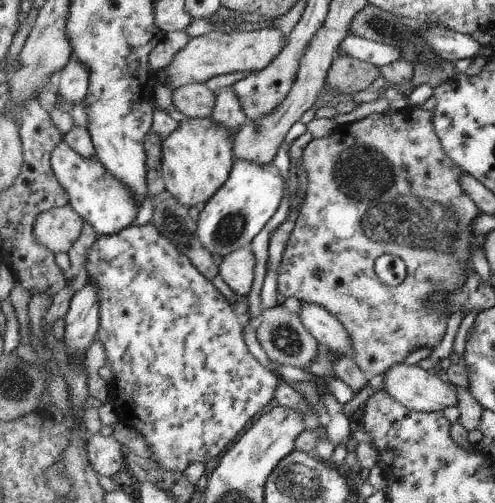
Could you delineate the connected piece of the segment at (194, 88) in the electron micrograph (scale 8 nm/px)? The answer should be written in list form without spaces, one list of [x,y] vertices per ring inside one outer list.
[[[188,83],[172,91],[171,106],[186,117],[211,117],[215,92],[204,83]]]

